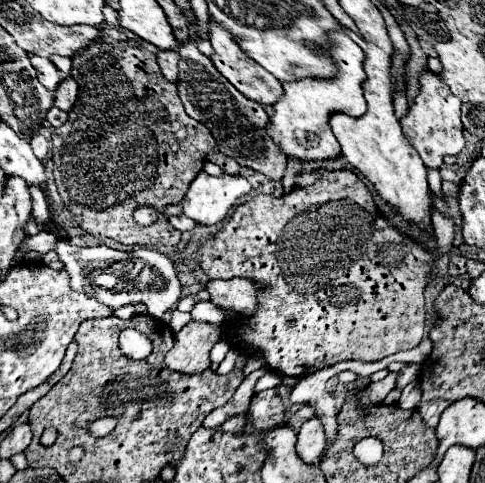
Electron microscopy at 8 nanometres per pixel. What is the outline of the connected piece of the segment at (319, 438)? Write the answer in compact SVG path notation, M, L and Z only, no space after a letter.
M313 417L301 425L295 447L297 447L297 455L299 455L299 459L303 459L303 463L313 465L319 461L319 457L323 455L323 451L327 447L327 437L325 437L323 425L317 417Z

